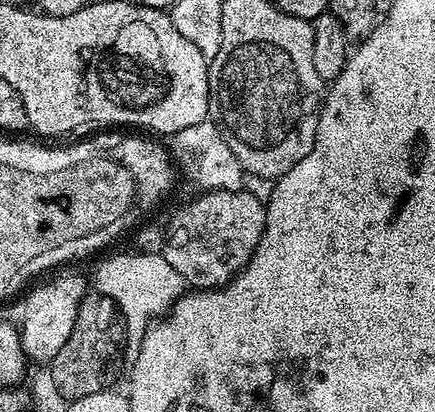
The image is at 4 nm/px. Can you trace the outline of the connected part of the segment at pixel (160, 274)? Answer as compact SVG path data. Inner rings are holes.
M114 253L99 263L94 281L92 277L92 285L97 292L108 295L108 299L118 304L118 310L126 322L129 344L134 347L142 344L142 337L151 322L169 313L174 302L184 293L182 277L162 253Z

